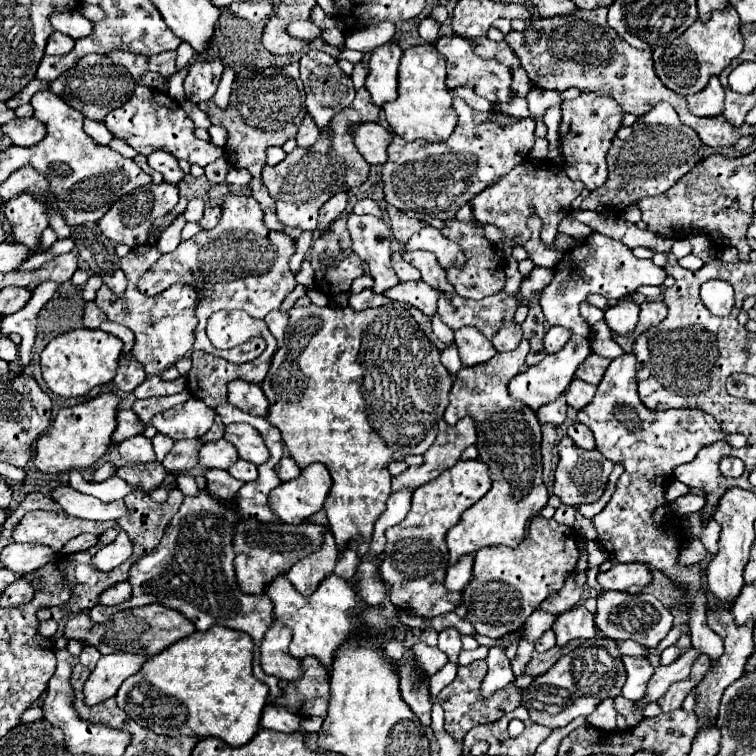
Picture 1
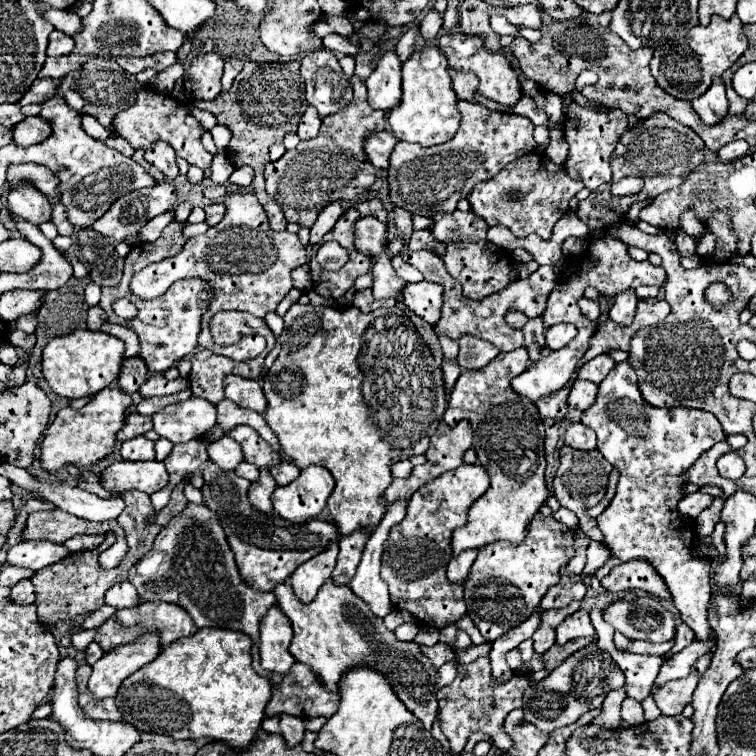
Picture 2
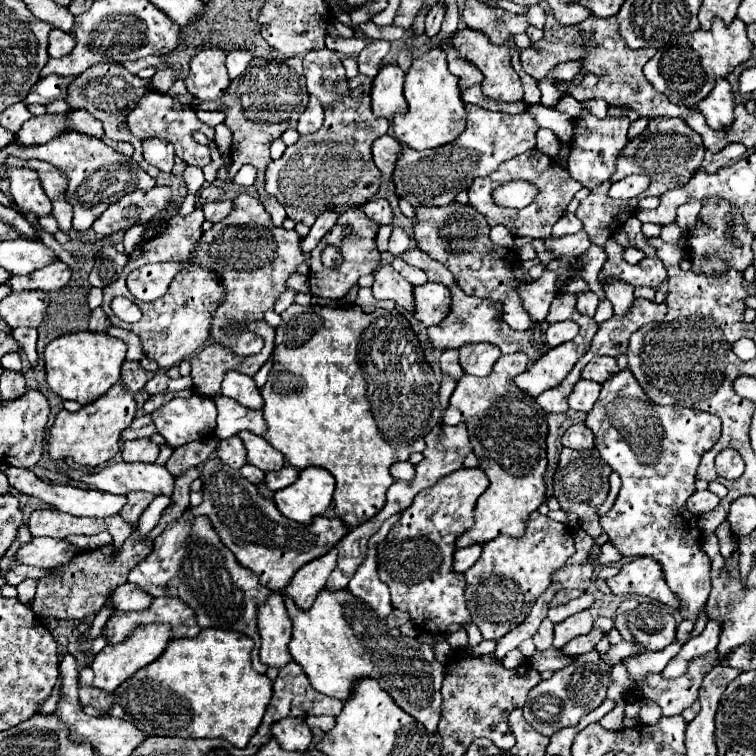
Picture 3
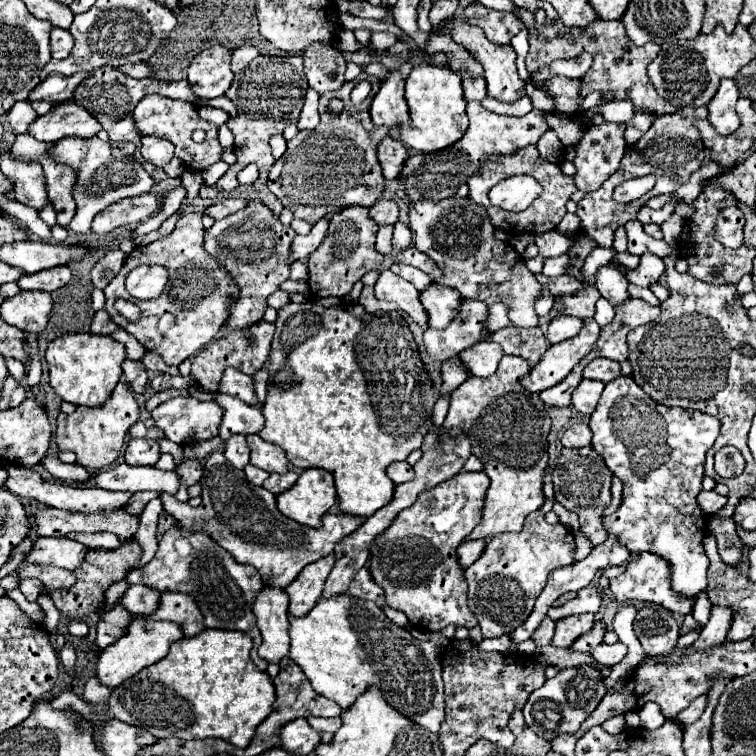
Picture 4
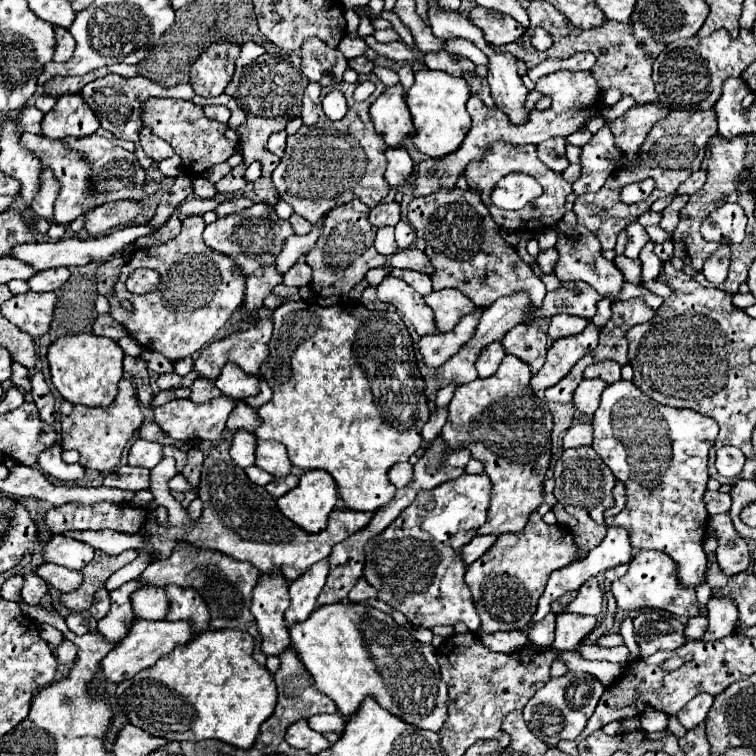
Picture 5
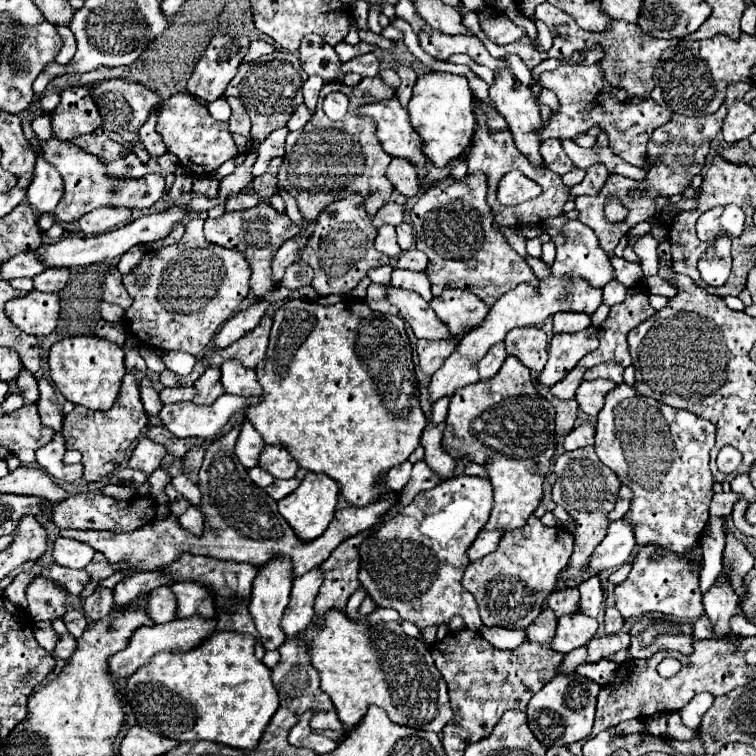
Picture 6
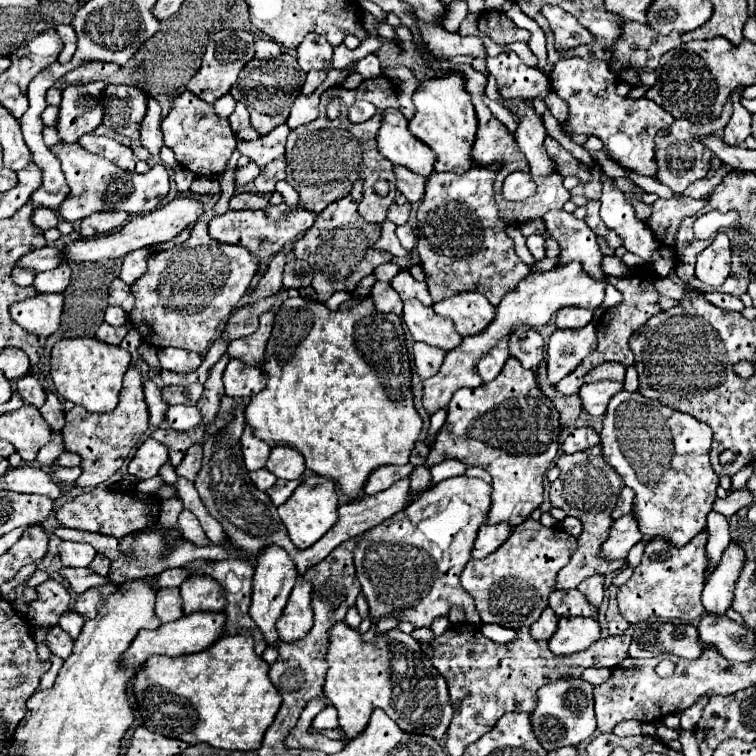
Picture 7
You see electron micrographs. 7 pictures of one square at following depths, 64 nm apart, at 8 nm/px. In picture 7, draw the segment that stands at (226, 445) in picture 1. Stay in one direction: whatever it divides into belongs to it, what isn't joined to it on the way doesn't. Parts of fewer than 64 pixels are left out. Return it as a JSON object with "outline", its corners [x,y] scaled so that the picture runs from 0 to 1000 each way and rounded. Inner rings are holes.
{"outline":[[[331,566],[323,569],[320,574],[320,601],[323,601],[323,611],[325,611],[325,619],[333,624],[333,622],[344,622],[352,616],[352,608],[357,603],[357,590],[347,582],[339,582],[336,571]]]}

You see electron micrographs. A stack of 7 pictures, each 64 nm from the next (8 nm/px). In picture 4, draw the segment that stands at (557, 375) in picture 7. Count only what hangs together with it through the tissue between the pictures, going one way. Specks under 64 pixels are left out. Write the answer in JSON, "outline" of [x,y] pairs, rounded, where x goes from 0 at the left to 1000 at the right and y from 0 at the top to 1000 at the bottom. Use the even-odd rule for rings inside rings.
{"outline":[[[786,421],[772,423],[772,434],[767,437],[767,442],[762,442],[754,450],[730,455],[725,460],[714,481],[704,487],[701,495],[690,503],[690,511],[698,519],[714,521],[717,516],[743,505],[754,495],[754,489],[767,479],[767,474],[786,460],[791,442],[794,442],[794,431],[788,429],[788,423]]]}

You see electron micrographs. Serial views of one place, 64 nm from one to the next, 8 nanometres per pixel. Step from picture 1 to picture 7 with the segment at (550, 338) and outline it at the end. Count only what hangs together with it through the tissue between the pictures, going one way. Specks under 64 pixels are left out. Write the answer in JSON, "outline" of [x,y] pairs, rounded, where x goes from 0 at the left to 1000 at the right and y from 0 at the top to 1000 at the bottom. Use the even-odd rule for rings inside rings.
{"outline":[[[743,407],[735,413],[735,431],[738,434],[770,434],[783,423],[783,410],[778,407]]]}

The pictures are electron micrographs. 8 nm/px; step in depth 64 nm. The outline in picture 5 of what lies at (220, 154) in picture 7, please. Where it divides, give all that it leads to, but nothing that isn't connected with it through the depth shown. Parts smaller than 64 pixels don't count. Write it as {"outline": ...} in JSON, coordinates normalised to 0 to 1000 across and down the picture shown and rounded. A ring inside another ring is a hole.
{"outline":[[[214,130],[214,132],[198,132],[190,140],[188,161],[198,164],[201,175],[220,185],[228,198],[238,206],[241,217],[254,230],[270,230],[286,217],[299,214],[307,204],[315,201],[315,190],[304,188],[296,177],[302,172],[302,164],[291,164],[283,159],[275,159],[267,148],[267,140],[259,140],[251,132],[233,132],[233,130]]]}

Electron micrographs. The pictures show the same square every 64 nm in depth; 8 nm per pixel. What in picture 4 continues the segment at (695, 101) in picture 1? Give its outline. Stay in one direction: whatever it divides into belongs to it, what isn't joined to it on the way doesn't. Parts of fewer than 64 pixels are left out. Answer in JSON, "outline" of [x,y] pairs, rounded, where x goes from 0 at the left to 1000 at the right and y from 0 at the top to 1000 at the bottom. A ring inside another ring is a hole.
{"outline":[[[958,103],[947,127],[937,138],[937,159],[944,167],[944,172],[955,180],[963,180],[979,169],[979,156],[974,151],[974,135],[979,130],[976,111],[971,103]]]}

